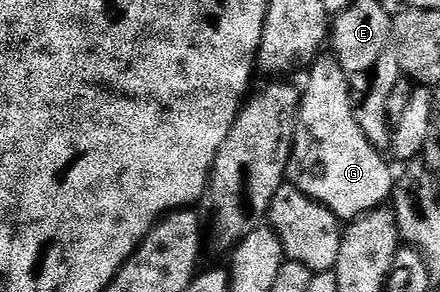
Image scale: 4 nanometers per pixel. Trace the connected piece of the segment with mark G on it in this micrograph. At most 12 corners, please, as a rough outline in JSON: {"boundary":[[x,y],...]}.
{"boundary":[[335,56],[311,62],[286,177],[347,223],[391,198]]}

